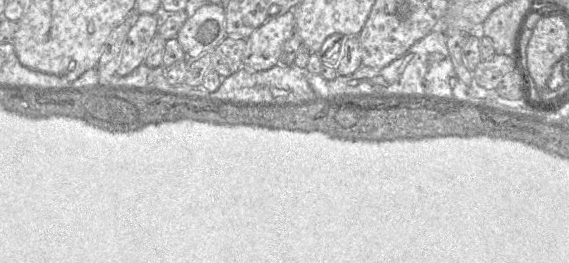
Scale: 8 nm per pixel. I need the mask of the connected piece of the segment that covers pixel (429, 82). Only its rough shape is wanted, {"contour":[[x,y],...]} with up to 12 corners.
{"contour":[[441,28],[383,68],[362,65],[326,80],[317,97],[427,94],[493,96],[457,76]]}

